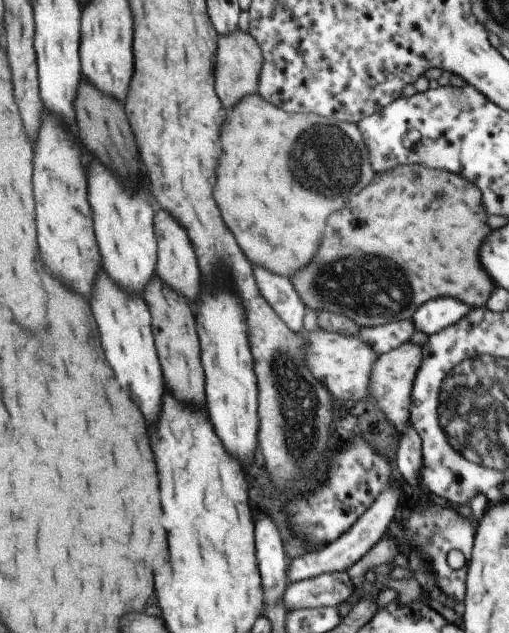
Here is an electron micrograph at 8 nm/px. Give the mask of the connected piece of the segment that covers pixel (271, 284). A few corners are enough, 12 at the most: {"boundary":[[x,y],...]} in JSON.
{"boundary":[[257,265],[257,285],[294,333],[307,308],[287,281]]}

